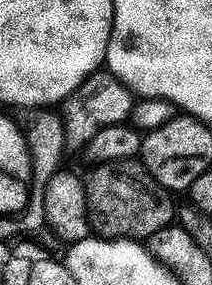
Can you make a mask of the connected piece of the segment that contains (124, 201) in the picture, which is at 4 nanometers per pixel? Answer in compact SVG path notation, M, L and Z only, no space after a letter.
M138 160L109 161L90 171L83 190L87 196L87 224L94 236L106 237L109 241L143 243L176 220L177 205L171 202L172 194L157 182L148 180L147 168Z

